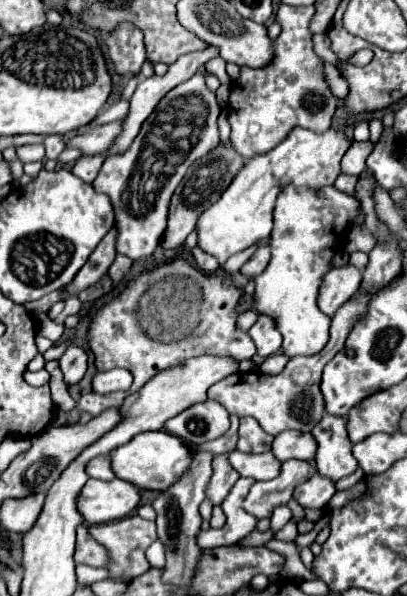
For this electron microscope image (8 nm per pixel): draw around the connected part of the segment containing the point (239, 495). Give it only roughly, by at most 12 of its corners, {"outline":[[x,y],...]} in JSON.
{"outline":[[240,478],[221,504],[226,523],[201,530],[198,546],[232,546],[256,530],[242,508],[252,478]]}

